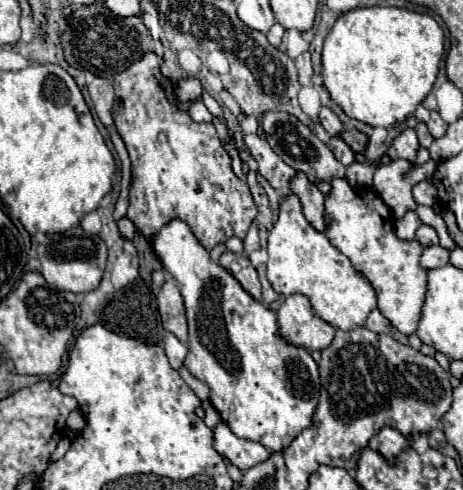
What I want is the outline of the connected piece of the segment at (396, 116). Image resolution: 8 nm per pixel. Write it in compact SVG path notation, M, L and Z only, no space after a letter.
M399 7L351 9L339 15L329 35L325 37L321 53L323 85L329 91L331 99L347 113L347 117L367 123L371 127L389 127L413 115L415 107L431 91L443 53L443 31L437 21L427 13Z

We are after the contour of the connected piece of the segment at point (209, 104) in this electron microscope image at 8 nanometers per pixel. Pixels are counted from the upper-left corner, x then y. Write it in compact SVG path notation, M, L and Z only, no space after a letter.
M203 91L203 95L201 95L201 99L203 99L203 103L205 103L205 107L209 109L209 113L213 115L213 117L219 117L219 119L223 119L225 121L225 117L223 117L223 111L221 111L221 107L219 107L219 103L207 93L207 91Z

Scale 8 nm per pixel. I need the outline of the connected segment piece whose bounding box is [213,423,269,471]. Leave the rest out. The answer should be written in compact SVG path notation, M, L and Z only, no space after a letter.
M219 423L213 433L215 433L215 437L213 437L215 449L225 459L229 459L235 467L239 467L241 471L247 471L247 469L251 469L251 467L269 459L269 451L261 443L237 437L227 427L227 423Z

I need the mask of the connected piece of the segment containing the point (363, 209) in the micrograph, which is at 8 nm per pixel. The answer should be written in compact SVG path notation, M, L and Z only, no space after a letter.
M335 179L333 191L325 201L325 213L331 219L327 229L329 241L351 259L357 273L361 273L377 295L377 309L403 335L417 329L421 305L427 291L427 273L419 267L423 247L417 241L399 241L395 237L395 217L389 207L369 187L355 189L347 179Z

